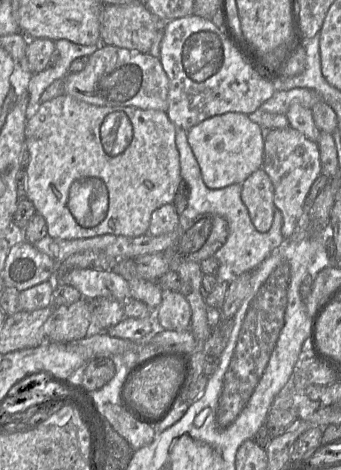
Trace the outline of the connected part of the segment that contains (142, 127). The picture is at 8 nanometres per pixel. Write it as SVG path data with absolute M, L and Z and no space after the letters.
M67 93L41 103L37 112L27 120L25 127L25 144L29 152L26 198L44 218L47 235L54 239L74 240L102 235L138 237L147 234L152 213L165 204L173 203L182 182L179 152L175 142L176 131L177 127L165 111L123 106L97 106L78 100Z

